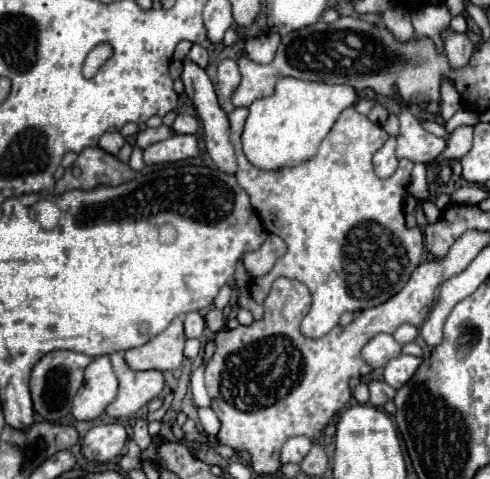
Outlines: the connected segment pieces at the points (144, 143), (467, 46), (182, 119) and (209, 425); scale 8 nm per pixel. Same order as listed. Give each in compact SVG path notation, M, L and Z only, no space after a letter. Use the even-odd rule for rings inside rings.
M160 125L160 127L156 127L156 129L144 129L144 131L140 131L138 137L136 137L136 147L146 149L148 145L158 143L158 141L164 141L164 139L168 139L168 137L172 137L172 135L176 135L176 133L174 133L172 129L168 129L166 125Z
M450 27L442 31L442 41L444 41L444 51L448 55L448 61L454 69L464 67L468 63L468 59L472 57L474 45L470 41L470 37L466 33L456 33Z
M178 115L172 129L176 133L196 133L198 129L198 121L192 115Z
M198 407L198 417L200 417L200 423L204 425L204 431L214 437L220 429L220 421L214 415L214 411L210 407Z

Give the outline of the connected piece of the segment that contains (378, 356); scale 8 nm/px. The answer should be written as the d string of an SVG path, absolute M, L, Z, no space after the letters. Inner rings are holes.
M380 333L374 339L370 339L364 347L362 347L362 357L368 365L372 365L374 369L384 367L390 359L398 357L402 353L400 343L388 335L388 333Z

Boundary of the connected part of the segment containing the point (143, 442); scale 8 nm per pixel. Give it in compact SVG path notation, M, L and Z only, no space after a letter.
M138 419L136 421L136 425L134 425L134 435L132 435L132 439L138 443L138 447L140 449L146 449L148 445L150 445L150 441L152 441L152 437L148 435L148 423L144 421L144 419Z

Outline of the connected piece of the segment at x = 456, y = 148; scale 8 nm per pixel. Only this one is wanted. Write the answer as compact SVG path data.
M458 127L458 129L452 133L452 137L448 139L448 147L446 147L446 151L438 157L438 161L442 161L442 159L452 159L454 155L458 155L458 159L464 157L464 155L472 149L472 133L474 133L474 127Z

